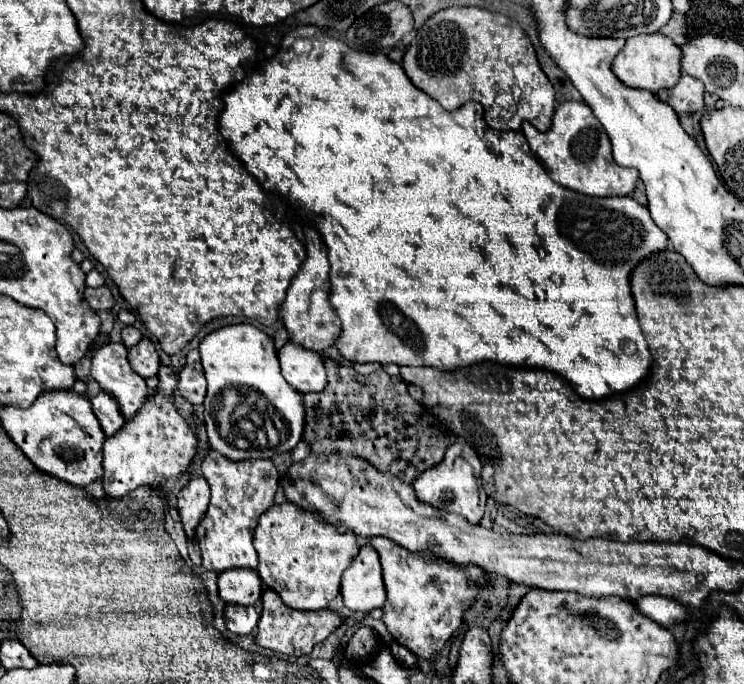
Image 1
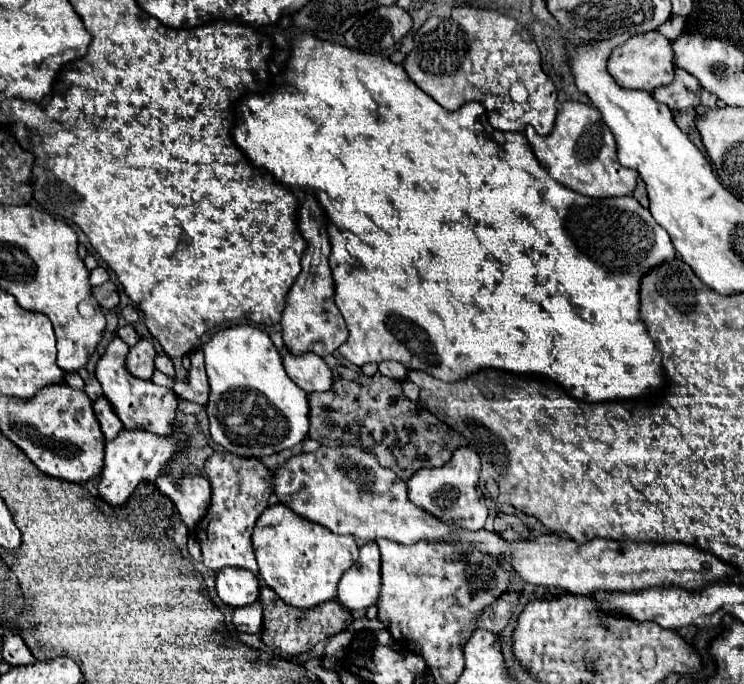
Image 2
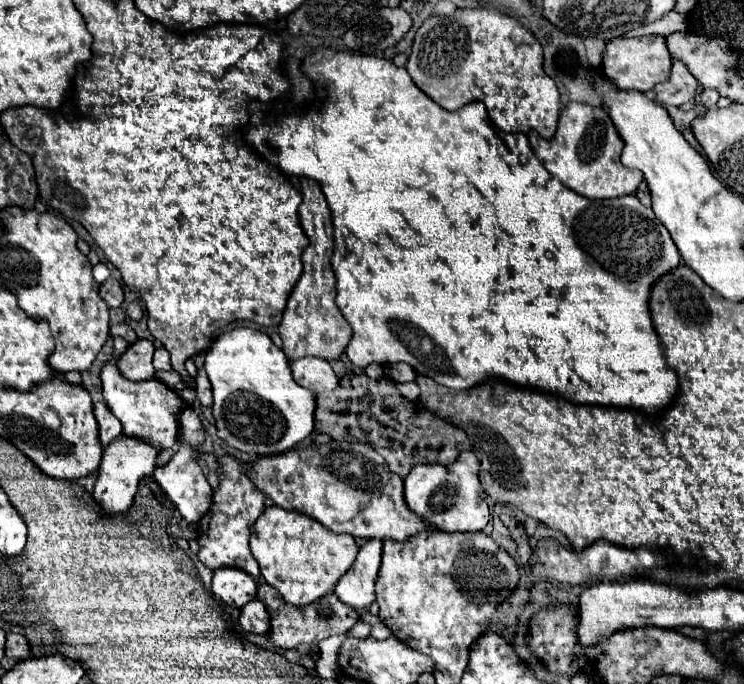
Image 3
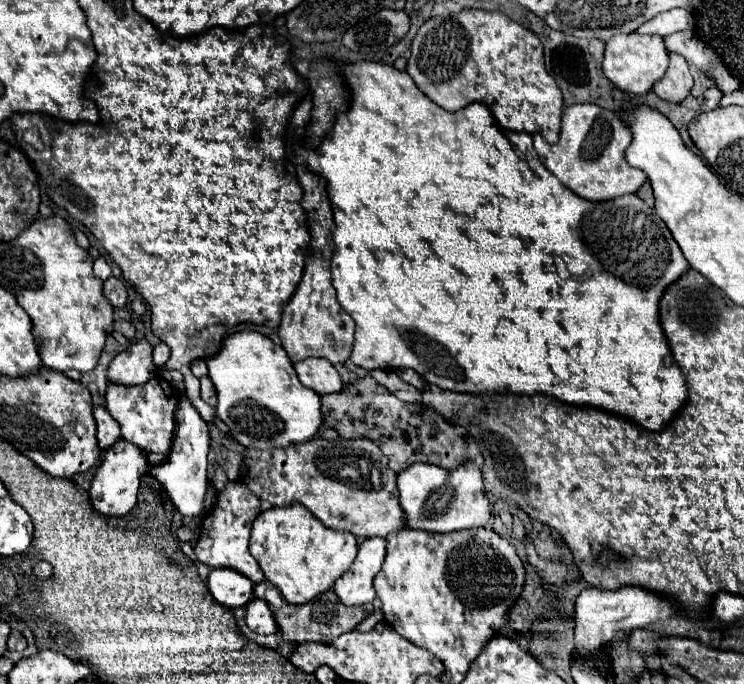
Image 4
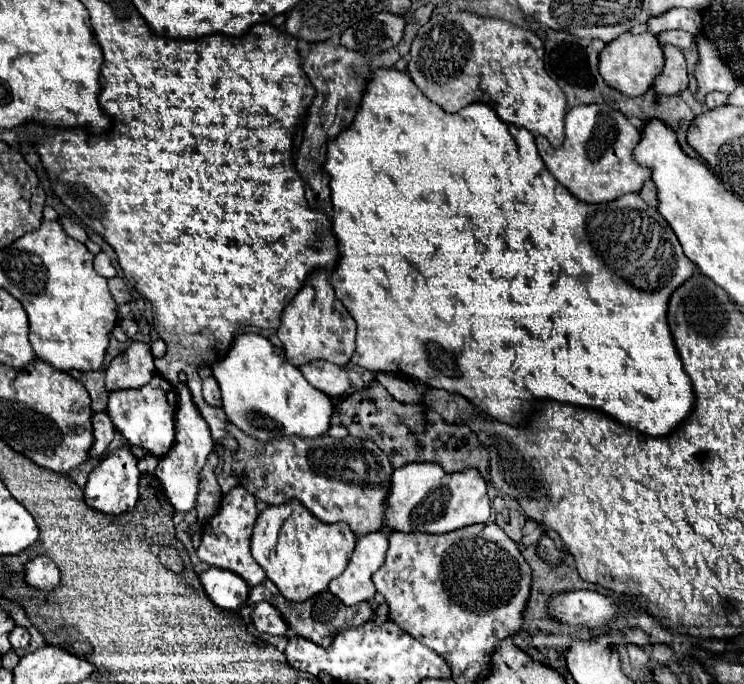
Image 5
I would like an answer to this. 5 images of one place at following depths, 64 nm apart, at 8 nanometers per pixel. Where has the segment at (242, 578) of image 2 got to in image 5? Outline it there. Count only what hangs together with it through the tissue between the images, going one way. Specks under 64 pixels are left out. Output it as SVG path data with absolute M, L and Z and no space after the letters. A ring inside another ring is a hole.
M210 568L200 574L200 582L208 594L208 598L222 610L238 610L246 604L250 586L240 580L234 572L222 568Z

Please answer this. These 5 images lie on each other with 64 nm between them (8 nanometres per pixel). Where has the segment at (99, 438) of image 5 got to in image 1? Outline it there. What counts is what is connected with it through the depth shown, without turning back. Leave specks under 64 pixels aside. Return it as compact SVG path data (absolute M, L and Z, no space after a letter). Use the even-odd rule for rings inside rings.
M104 390L90 398L92 402L92 410L96 414L96 418L100 420L100 426L104 430L106 436L112 436L116 430L120 430L124 426L124 416L120 416L120 408L116 404L116 400L112 400L112 396L108 396Z

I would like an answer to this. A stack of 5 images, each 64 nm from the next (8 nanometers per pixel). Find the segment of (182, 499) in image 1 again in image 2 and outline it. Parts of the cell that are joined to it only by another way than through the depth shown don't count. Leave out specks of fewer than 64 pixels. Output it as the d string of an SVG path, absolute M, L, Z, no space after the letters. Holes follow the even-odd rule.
M160 474L155 485L176 504L182 522L192 532L210 506L210 482L201 474L181 476L177 480L170 474Z

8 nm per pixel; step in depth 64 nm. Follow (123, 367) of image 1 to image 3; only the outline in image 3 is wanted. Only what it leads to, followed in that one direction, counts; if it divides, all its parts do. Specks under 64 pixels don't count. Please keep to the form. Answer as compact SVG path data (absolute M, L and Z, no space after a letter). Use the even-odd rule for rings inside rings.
M114 338L114 352L112 358L102 366L100 378L102 378L102 390L104 390L104 402L112 410L112 414L122 422L122 432L126 436L138 436L148 442L152 442L158 448L172 448L178 440L178 412L182 410L182 398L168 386L164 386L158 380L148 382L132 382L124 380L120 376L120 370L116 368L116 360L120 360L122 352L128 348L128 342L124 338Z

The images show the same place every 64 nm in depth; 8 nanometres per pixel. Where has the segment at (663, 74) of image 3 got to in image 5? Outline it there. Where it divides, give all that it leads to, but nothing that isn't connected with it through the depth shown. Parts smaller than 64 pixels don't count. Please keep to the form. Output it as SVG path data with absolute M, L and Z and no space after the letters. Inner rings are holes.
M622 34L616 40L608 42L600 52L600 74L608 86L620 90L626 96L642 96L652 88L656 76L664 68L664 50L660 40L654 34Z

